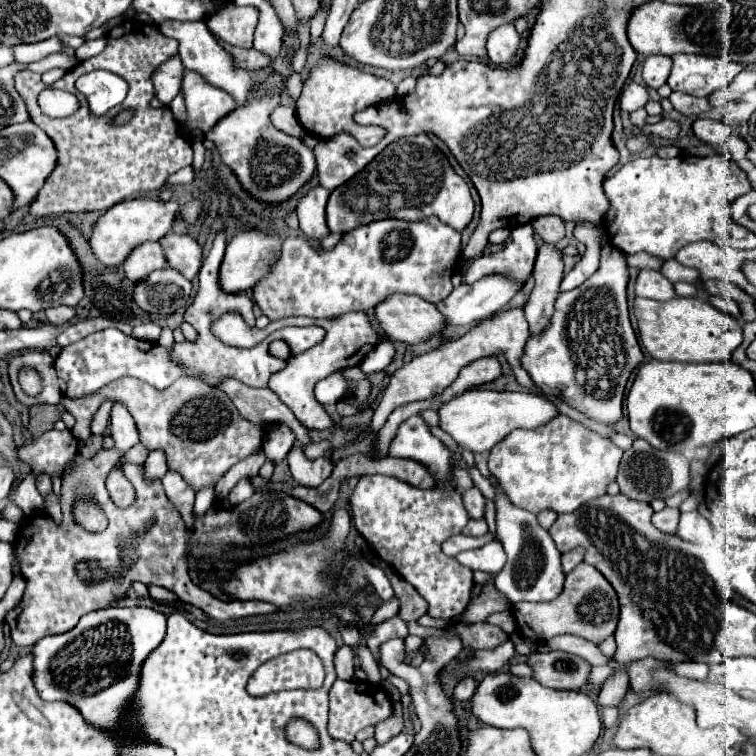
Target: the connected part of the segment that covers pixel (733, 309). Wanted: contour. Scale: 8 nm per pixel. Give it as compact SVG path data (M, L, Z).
M710 297L710 303L716 305L720 311L732 315L732 317L740 317L740 305L732 299L726 299L726 297Z

